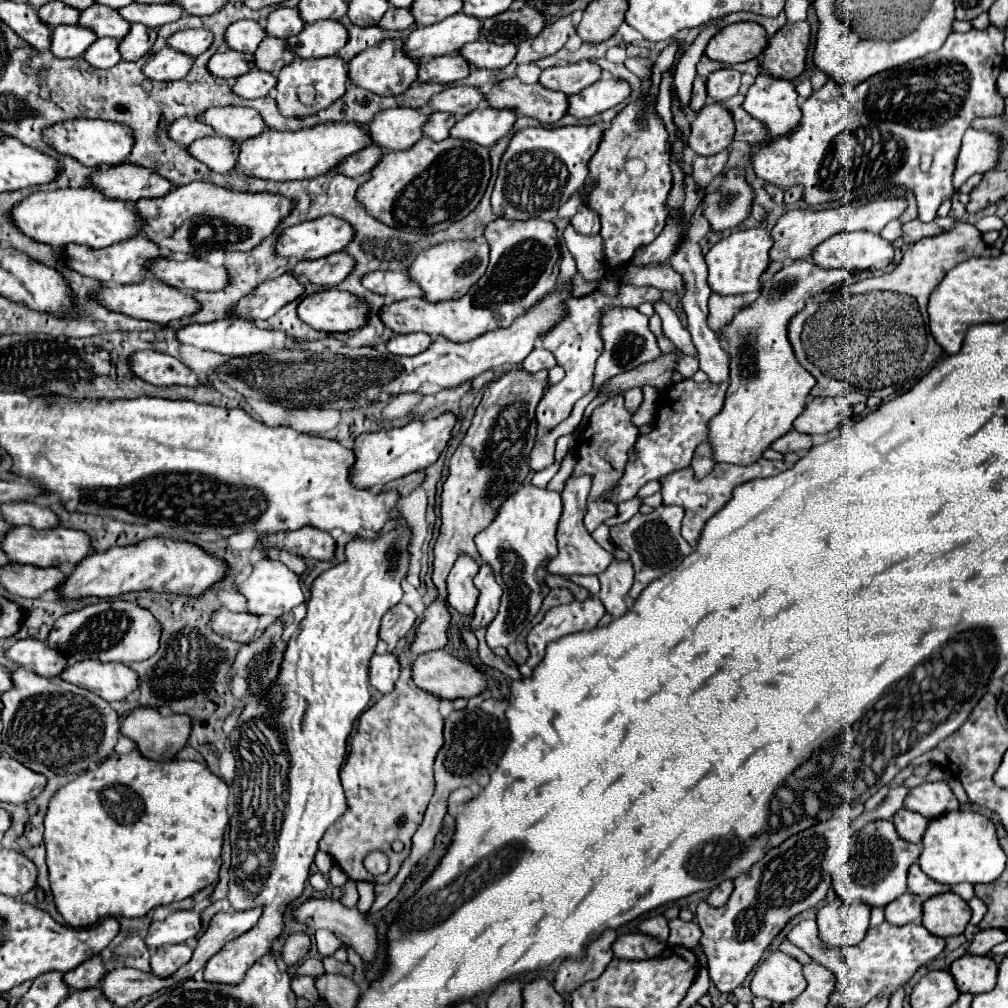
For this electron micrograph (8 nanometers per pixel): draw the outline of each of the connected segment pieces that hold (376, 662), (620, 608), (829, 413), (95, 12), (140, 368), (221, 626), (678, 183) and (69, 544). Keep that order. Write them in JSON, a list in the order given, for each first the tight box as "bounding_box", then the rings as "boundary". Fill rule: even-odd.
[{"bounding_box":[370,654,400,694],"boundary":[[[374,654],[374,658],[370,660],[370,684],[380,694],[392,692],[394,682],[398,680],[398,674],[400,674],[400,664],[398,664],[396,656],[392,656],[392,654],[386,654],[386,656]]]},{"bounding_box":[598,560,634,618],"boundary":[[[614,560],[614,564],[610,564],[610,568],[606,568],[606,572],[598,576],[598,580],[602,584],[598,598],[604,604],[606,612],[612,618],[624,616],[628,610],[626,606],[628,590],[632,588],[632,582],[634,582],[634,570],[632,570],[630,560],[628,562]]]},{"bounding_box":[794,396,852,434],"boundary":[[[844,396],[814,398],[794,420],[794,428],[804,434],[826,434],[838,428],[848,416],[852,416],[852,406]]]},{"bounding_box":[80,4,130,40],"boundary":[[[94,4],[92,8],[82,10],[80,24],[94,30],[94,34],[98,38],[110,36],[114,40],[122,40],[126,36],[126,32],[130,32],[130,24],[126,20],[122,20],[118,10],[106,8],[102,4]]]},{"bounding_box":[130,350,200,386],"boundary":[[[142,350],[132,356],[130,368],[134,374],[138,374],[142,380],[156,384],[156,386],[172,386],[172,384],[182,384],[182,386],[198,386],[200,380],[194,372],[186,368],[180,360],[160,354],[160,352],[150,352]]]},{"bounding_box":[212,608,258,644],"boundary":[[[220,608],[214,612],[212,626],[220,636],[248,644],[258,634],[258,616],[250,612],[230,612],[228,608]]]},{"bounding_box":[668,162,684,208],"boundary":[[[672,162],[672,174],[674,174],[674,188],[670,190],[670,200],[668,200],[668,206],[670,208],[676,208],[676,206],[682,206],[684,202],[684,176],[678,168],[678,164]]]},{"bounding_box":[2,526,94,568],"boundary":[[[16,526],[14,532],[10,532],[10,536],[6,536],[2,540],[2,548],[10,556],[12,562],[32,564],[32,566],[40,566],[40,568],[62,566],[62,564],[76,566],[94,552],[92,538],[86,532],[70,530],[70,528],[62,528],[62,526],[52,528],[52,530],[34,530],[30,526]]]}]

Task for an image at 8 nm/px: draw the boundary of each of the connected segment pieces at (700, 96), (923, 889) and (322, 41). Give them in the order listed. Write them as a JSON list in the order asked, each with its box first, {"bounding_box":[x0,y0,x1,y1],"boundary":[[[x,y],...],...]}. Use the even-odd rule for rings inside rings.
[{"bounding_box":[690,76,708,112],"boundary":[[[696,76],[694,88],[692,88],[692,102],[690,102],[690,108],[692,108],[694,112],[698,112],[698,110],[706,104],[706,96],[708,96],[708,92],[706,92],[706,82],[704,82],[700,76]]]},{"bounding_box":[908,864,950,900],"boundary":[[[914,864],[914,866],[910,868],[910,872],[908,872],[908,890],[910,890],[912,894],[920,896],[922,900],[926,900],[926,898],[930,898],[930,896],[934,896],[934,894],[948,892],[950,886],[938,884],[938,882],[934,882],[934,880],[930,880],[930,878],[920,870],[920,866]]]},{"bounding_box":[288,20,348,58],"boundary":[[[318,20],[314,24],[306,24],[306,28],[288,40],[290,48],[294,48],[300,58],[324,58],[334,56],[348,42],[346,28],[336,20]]]}]

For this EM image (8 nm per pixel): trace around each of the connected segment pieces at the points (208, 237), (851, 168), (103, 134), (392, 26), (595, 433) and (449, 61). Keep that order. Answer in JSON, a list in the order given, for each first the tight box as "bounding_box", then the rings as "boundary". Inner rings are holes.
[{"bounding_box":[136,182,294,256],"boundary":[[[192,182],[152,200],[138,200],[136,210],[144,216],[144,234],[160,248],[200,256],[212,250],[250,252],[268,238],[294,210],[294,200],[274,192],[234,192],[210,182]]]},{"bounding_box":[730,26,1004,222],"boundary":[[[988,26],[986,30],[972,28],[966,34],[952,32],[938,52],[930,52],[924,58],[878,72],[854,88],[846,88],[828,78],[820,90],[812,92],[812,96],[800,104],[802,120],[798,126],[788,136],[770,138],[768,142],[768,128],[762,126],[760,120],[746,114],[742,108],[730,108],[736,120],[736,140],[748,142],[754,150],[752,166],[758,178],[776,184],[780,190],[802,184],[804,200],[812,206],[842,198],[858,200],[872,196],[890,184],[902,184],[916,194],[918,218],[922,222],[930,222],[936,218],[938,206],[954,194],[952,176],[966,128],[978,116],[1000,116],[1004,110],[1004,100],[996,92],[996,78],[1004,66],[1002,42],[1004,32],[994,26]],[[844,132],[860,132],[858,136],[862,138],[838,138]]]},{"bounding_box":[46,120,134,166],"boundary":[[[66,120],[60,124],[54,124],[46,128],[46,144],[56,148],[60,154],[68,154],[76,160],[80,160],[84,166],[118,166],[122,164],[134,146],[134,134],[132,128],[118,122],[108,120]]]},{"bounding_box":[378,8,414,30],"boundary":[[[390,8],[378,26],[386,30],[406,30],[412,24],[414,24],[414,16],[410,8]]]},{"bounding_box":[574,396,638,532],"boundary":[[[614,396],[596,412],[592,412],[588,424],[582,428],[578,442],[576,442],[576,458],[578,464],[574,466],[574,476],[592,476],[592,488],[590,488],[590,498],[588,498],[588,510],[584,516],[584,526],[588,532],[594,532],[606,518],[614,516],[616,504],[606,500],[606,492],[614,490],[618,480],[624,474],[624,466],[628,462],[628,452],[632,450],[634,442],[638,438],[638,428],[632,424],[632,412],[624,406],[622,396]]]},{"bounding_box":[420,54,470,84],"boundary":[[[448,54],[438,58],[426,58],[420,62],[420,82],[438,82],[452,84],[456,80],[464,80],[470,74],[470,62],[460,54]]]}]

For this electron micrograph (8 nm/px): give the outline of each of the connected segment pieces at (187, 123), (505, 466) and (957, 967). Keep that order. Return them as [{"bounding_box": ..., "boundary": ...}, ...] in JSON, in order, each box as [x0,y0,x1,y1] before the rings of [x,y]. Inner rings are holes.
[{"bounding_box":[170,118,216,144],"boundary":[[[180,118],[174,122],[174,126],[170,126],[170,138],[178,140],[180,144],[192,144],[194,140],[206,136],[216,136],[216,132],[198,118]]]},{"bounding_box":[412,370,548,656],"boundary":[[[508,370],[504,376],[500,376],[498,380],[490,382],[488,388],[484,390],[482,402],[474,412],[472,424],[466,432],[466,436],[462,438],[460,446],[456,448],[456,452],[450,458],[450,474],[444,482],[444,490],[442,490],[442,502],[440,502],[440,514],[442,514],[442,526],[440,526],[440,534],[436,538],[434,544],[434,574],[432,574],[432,582],[438,588],[438,598],[424,610],[424,622],[416,632],[416,638],[412,642],[412,656],[420,656],[432,650],[440,650],[448,644],[448,626],[450,626],[450,612],[446,608],[446,576],[450,572],[450,568],[454,566],[454,562],[458,560],[460,554],[468,554],[470,558],[480,562],[480,554],[476,550],[474,544],[474,536],[478,532],[482,532],[484,528],[488,528],[494,518],[498,516],[498,510],[502,506],[504,500],[508,500],[520,486],[522,482],[528,478],[530,474],[530,452],[536,444],[536,436],[538,436],[538,422],[536,422],[536,406],[544,396],[544,386],[546,386],[546,374],[548,372],[538,372],[538,374],[530,374],[526,370]]]},{"bounding_box":[950,954,998,994],"boundary":[[[964,954],[950,966],[958,990],[968,994],[990,992],[996,984],[996,970],[998,966],[992,958],[976,954]]]}]

